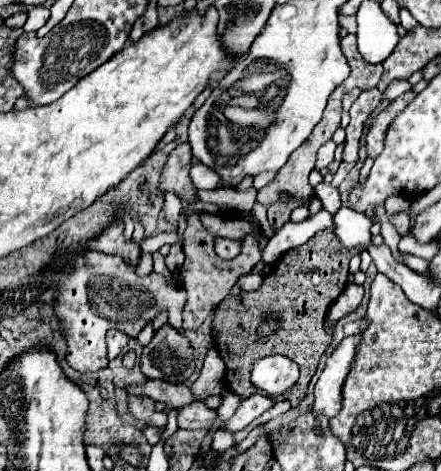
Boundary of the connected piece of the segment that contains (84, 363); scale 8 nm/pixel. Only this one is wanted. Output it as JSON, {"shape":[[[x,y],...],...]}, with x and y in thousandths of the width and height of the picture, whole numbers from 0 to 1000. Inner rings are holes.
{"shape":[[[218,531],[186,535],[186,544],[168,552],[168,573],[150,586],[150,594],[141,603],[132,603],[127,616],[132,620],[122,633],[122,667],[127,667],[132,684],[145,692],[145,713],[150,713],[150,730],[154,730],[150,764],[177,790],[218,790],[240,777],[240,705],[249,696],[277,701],[277,705],[295,709],[299,718],[308,718],[322,705],[322,696],[358,671],[363,658],[381,662],[381,671],[385,671],[381,692],[395,692],[399,701],[413,696],[413,654],[422,645],[417,607],[381,603],[372,594],[372,586],[363,586],[354,577],[317,590],[308,582],[308,561],[286,556],[272,544],[249,544],[249,539],[218,535]]]}

